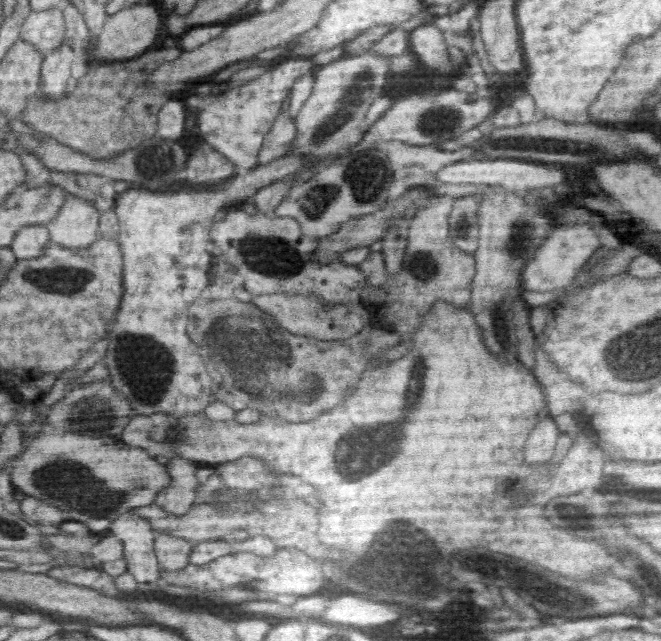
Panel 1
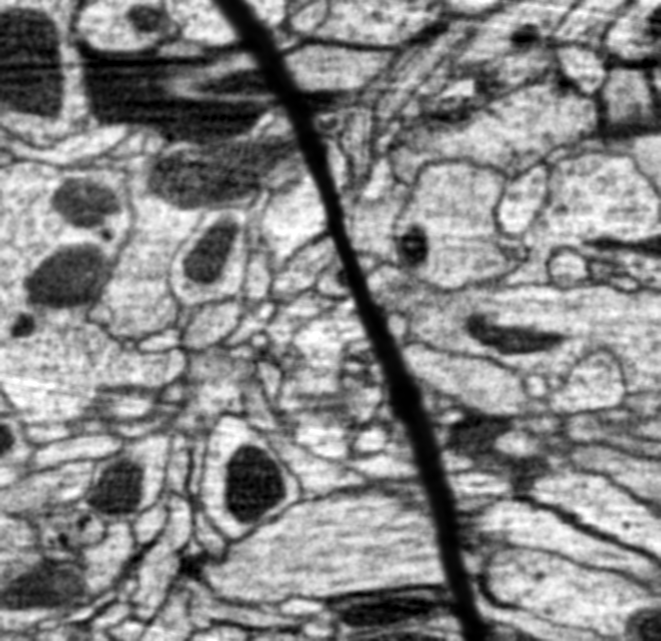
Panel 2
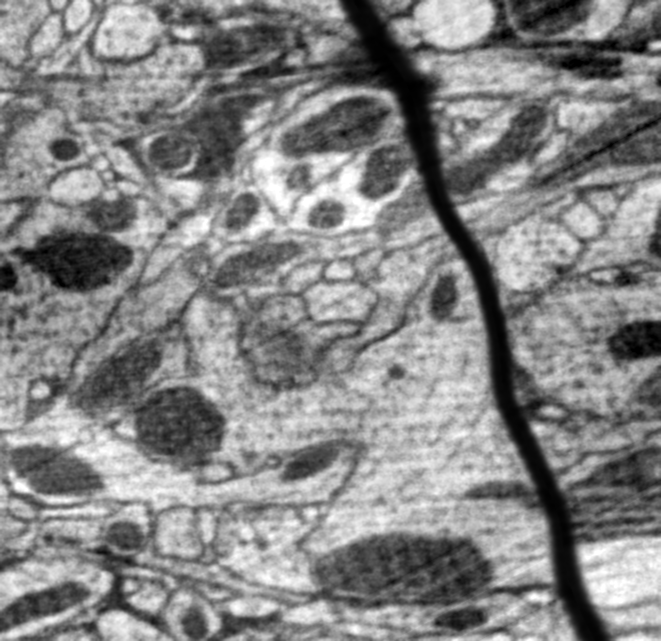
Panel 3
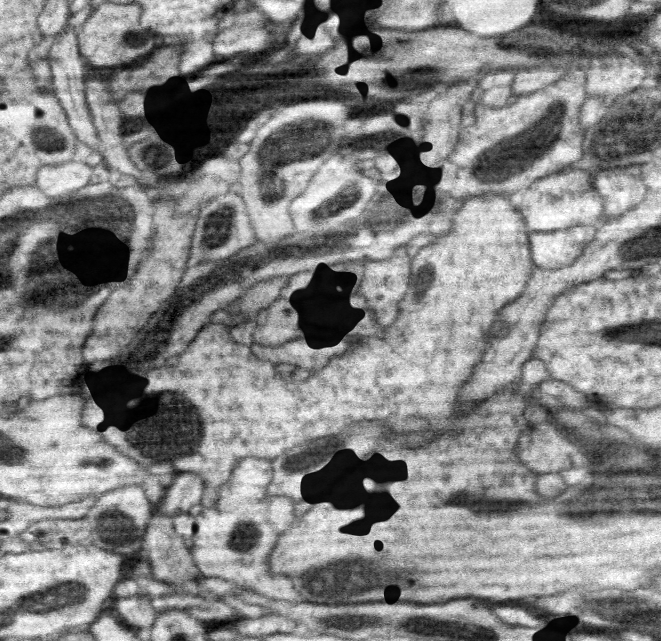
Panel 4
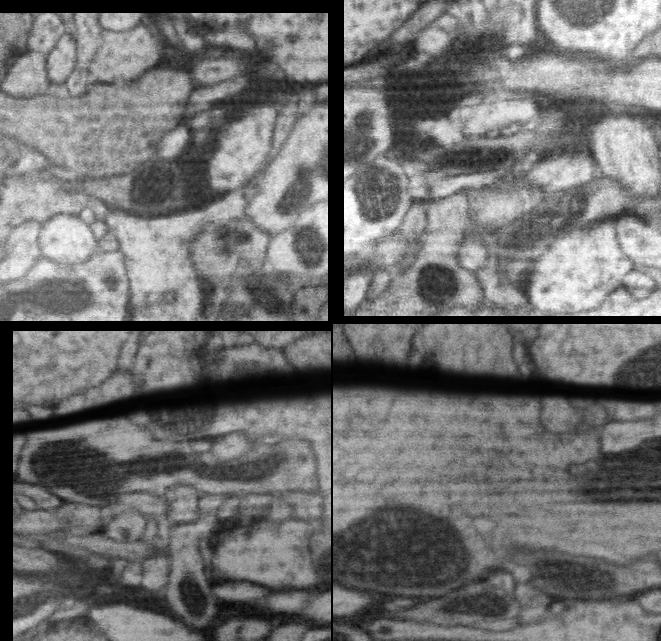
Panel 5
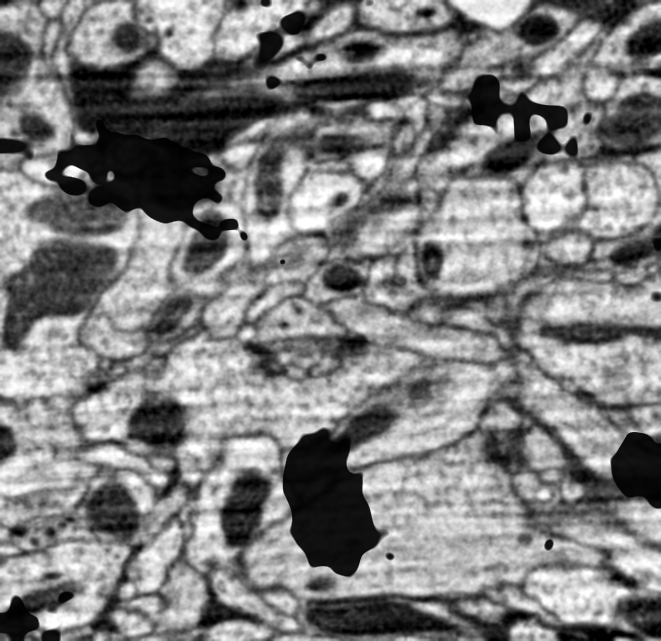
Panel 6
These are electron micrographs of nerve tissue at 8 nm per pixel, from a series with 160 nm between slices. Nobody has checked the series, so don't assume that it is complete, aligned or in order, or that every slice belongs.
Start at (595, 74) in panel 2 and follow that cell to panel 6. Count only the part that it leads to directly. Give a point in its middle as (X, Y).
(601, 85)

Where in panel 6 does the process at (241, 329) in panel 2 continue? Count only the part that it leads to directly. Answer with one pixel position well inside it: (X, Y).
(276, 294)

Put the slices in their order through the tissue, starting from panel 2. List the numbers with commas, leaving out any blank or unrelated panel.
2, 6, 4, 3, 5, 1

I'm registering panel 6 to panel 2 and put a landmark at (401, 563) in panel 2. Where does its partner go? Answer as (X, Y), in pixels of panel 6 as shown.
(377, 573)

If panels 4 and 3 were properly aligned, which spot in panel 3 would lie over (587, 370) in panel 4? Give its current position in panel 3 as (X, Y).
(568, 377)

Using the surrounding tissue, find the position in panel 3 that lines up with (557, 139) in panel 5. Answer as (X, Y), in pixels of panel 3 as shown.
(515, 139)

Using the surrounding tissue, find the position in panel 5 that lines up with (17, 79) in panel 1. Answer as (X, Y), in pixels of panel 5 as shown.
(14, 102)

